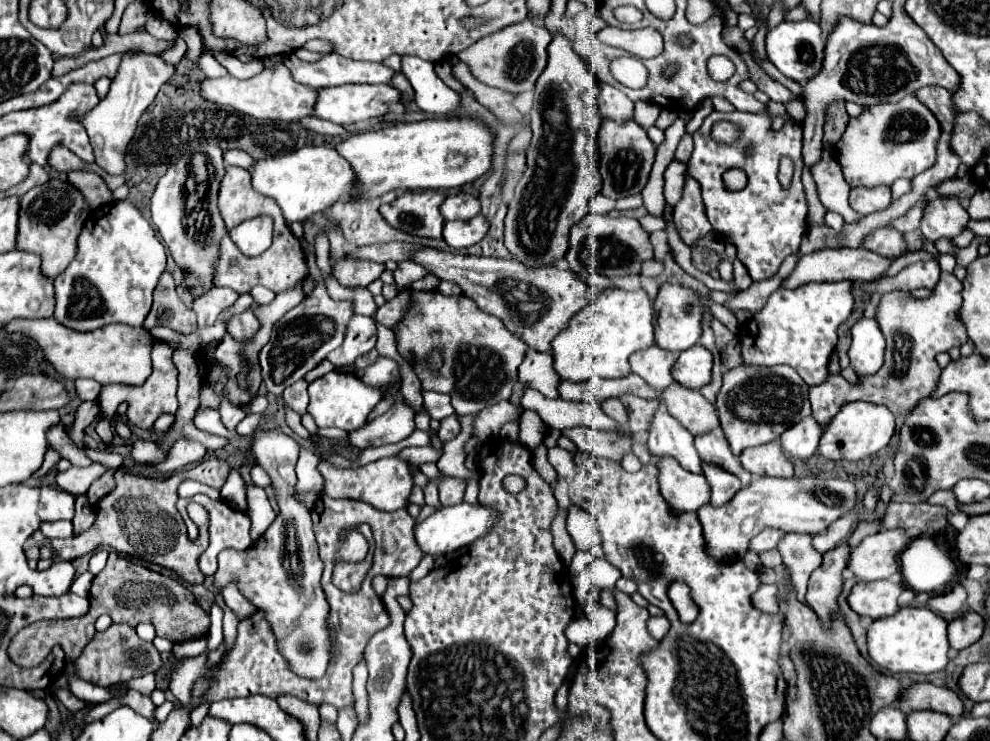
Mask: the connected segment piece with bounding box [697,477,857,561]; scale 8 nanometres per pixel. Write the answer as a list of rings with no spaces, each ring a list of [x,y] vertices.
[[[759,477],[745,489],[741,489],[727,505],[715,509],[711,505],[703,505],[697,511],[699,521],[703,525],[705,549],[713,559],[741,559],[749,541],[763,527],[781,527],[785,533],[807,533],[817,535],[825,531],[835,519],[843,517],[857,503],[857,487],[851,481],[841,479],[775,479],[775,477]]]

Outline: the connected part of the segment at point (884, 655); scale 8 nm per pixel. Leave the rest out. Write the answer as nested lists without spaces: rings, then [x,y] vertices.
[[[901,607],[887,619],[877,619],[867,629],[867,651],[869,659],[891,673],[933,673],[941,671],[949,657],[947,621],[927,607]]]

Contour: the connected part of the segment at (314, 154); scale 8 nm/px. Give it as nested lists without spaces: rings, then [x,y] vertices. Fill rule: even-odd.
[[[309,145],[287,155],[255,161],[251,171],[251,185],[257,193],[273,199],[281,207],[285,221],[293,223],[305,221],[309,215],[323,211],[341,197],[349,197],[355,179],[351,165],[347,165],[347,161],[343,161],[343,157],[339,157],[333,147]]]

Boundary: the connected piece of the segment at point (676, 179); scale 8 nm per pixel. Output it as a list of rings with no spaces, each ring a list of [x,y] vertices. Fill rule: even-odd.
[[[673,159],[669,163],[669,167],[665,169],[665,173],[663,173],[663,177],[665,177],[665,191],[663,191],[663,195],[665,195],[665,203],[671,205],[671,207],[679,201],[679,189],[683,187],[683,171],[685,169],[687,167],[681,161]]]

